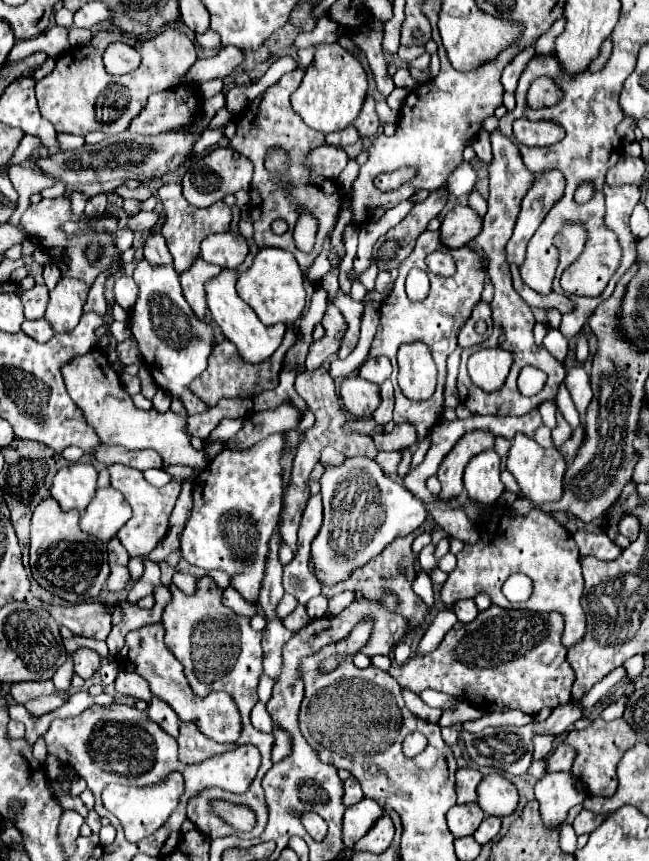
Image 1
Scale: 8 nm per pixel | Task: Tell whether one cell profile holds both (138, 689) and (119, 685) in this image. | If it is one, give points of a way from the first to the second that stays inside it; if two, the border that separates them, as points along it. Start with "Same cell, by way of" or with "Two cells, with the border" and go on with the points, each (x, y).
Same cell, by way of (129, 690)

